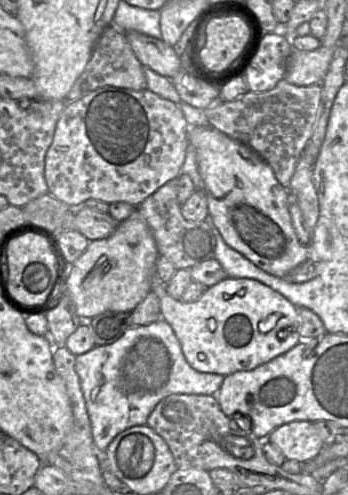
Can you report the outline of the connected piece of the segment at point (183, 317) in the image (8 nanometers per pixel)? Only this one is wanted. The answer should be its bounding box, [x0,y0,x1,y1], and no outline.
[151,272,302,376]

